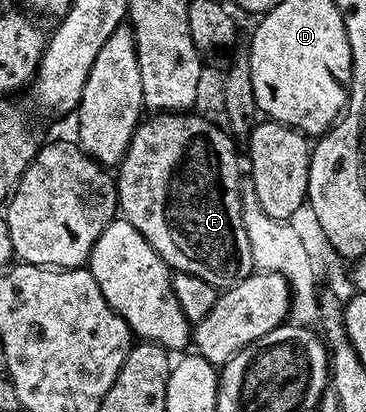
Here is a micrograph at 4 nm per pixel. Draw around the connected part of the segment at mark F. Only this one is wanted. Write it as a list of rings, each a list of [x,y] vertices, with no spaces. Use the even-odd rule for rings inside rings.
[[[161,112],[141,119],[136,129],[132,132],[130,146],[126,150],[123,160],[118,165],[118,171],[120,173],[117,171],[114,176],[116,198],[123,219],[129,220],[134,226],[134,230],[138,230],[138,234],[142,234],[142,238],[146,238],[146,242],[150,242],[150,246],[168,263],[169,268],[176,272],[194,274],[198,278],[202,278],[202,282],[210,282],[216,289],[223,290],[232,287],[232,285],[238,282],[242,282],[246,277],[251,276],[254,271],[252,259],[250,258],[250,242],[246,238],[246,226],[242,222],[242,206],[240,205],[240,181],[242,179],[242,173],[240,173],[240,164],[236,161],[238,148],[223,127],[220,127],[221,129],[215,128],[210,121],[203,120],[200,116],[188,115],[192,114],[185,114],[184,112]]]

